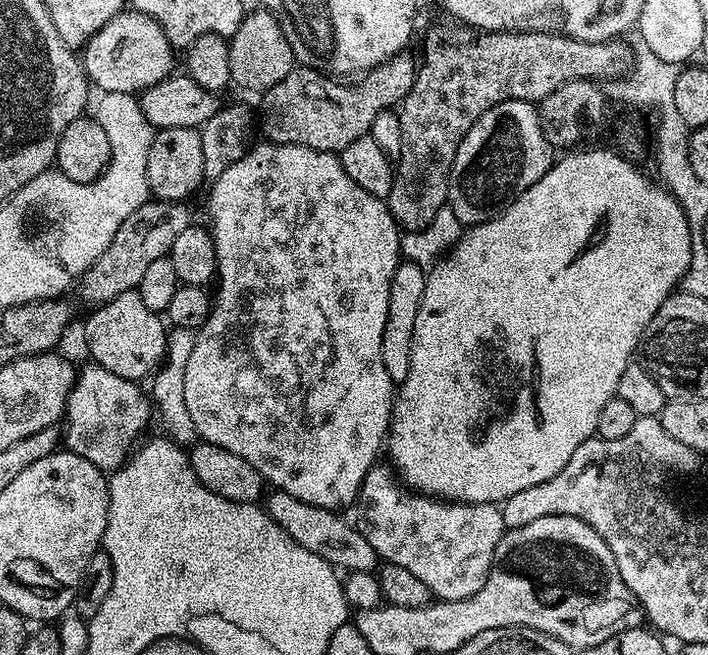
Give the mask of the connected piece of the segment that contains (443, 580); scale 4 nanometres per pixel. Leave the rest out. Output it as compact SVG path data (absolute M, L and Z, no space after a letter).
M377 462L366 474L360 487L358 509L360 517L354 520L362 538L374 546L381 561L410 570L432 591L436 600L461 600L478 594L486 586L494 550L505 534L502 514L496 504L453 504L439 498L417 494L398 479L397 473L387 463Z

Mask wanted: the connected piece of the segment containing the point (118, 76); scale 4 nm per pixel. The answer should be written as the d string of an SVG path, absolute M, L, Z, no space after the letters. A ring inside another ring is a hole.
M125 10L110 18L110 22L88 40L82 49L82 63L93 89L139 94L173 75L172 55L172 43L153 16Z

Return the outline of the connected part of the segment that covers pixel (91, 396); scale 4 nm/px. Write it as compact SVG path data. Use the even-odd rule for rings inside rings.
M85 364L68 391L68 425L62 428L62 444L67 451L78 454L78 458L86 458L86 462L94 462L101 472L111 474L128 459L145 435L144 427L148 419L153 419L154 408L137 381L118 378L118 374L110 374L110 370L98 364Z

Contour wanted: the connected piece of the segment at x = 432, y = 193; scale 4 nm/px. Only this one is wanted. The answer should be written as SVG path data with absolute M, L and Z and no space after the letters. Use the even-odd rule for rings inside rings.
M440 24L437 28L432 28L424 36L424 57L418 60L416 69L416 77L413 80L413 86L409 93L398 105L398 115L402 122L402 150L398 159L394 164L394 175L392 178L392 189L386 197L386 203L390 214L395 218L397 225L404 232L417 232L426 226L430 226L430 222L434 219L434 214L438 214L438 210L446 207L448 202L448 179L450 178L450 170L454 166L454 158L458 154L458 146L466 138L466 134L470 134L470 126L474 126L474 122L478 122L478 118L482 118L482 114L486 114L486 110L490 110L494 106L498 106L498 102L506 102L507 100L530 100L539 102L542 98L546 98L546 94L551 94L554 90L558 90L558 86L566 86L566 82L571 80L595 80L597 82L605 82L604 80L612 80L615 76L620 76L629 71L633 67L634 57L631 47L627 43L623 44L623 39L613 38L603 40L602 42L584 42L578 41L570 36L565 36L559 31L550 32L485 32L473 30L467 26L454 26L451 28L448 24Z

